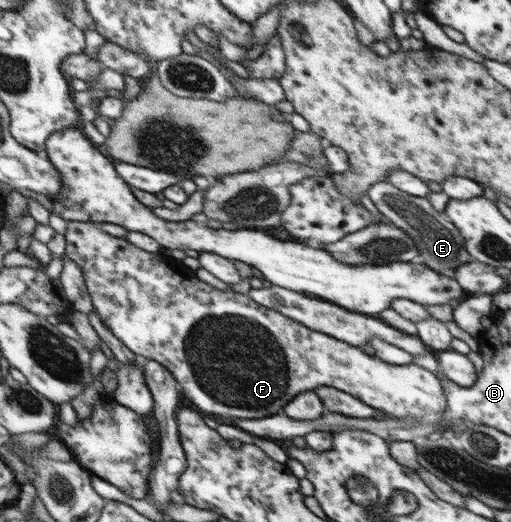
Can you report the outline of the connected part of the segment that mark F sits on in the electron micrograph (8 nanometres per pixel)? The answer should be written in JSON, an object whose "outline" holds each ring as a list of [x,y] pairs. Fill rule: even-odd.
{"outline":[[[67,222],[66,232],[64,234],[66,239],[65,255],[79,265],[82,275],[84,275],[85,284],[90,294],[94,310],[104,322],[104,325],[116,336],[116,338],[124,343],[124,346],[129,351],[135,353],[142,360],[152,360],[160,363],[172,373],[175,380],[180,383],[184,395],[192,401],[204,415],[212,417],[218,416],[220,418],[240,418],[240,419],[260,419],[268,416],[281,413],[283,407],[292,401],[298,393],[303,391],[312,391],[314,388],[320,386],[328,386],[329,388],[336,388],[340,391],[345,391],[362,401],[367,403],[370,407],[378,409],[383,413],[392,415],[394,418],[425,420],[429,416],[441,415],[447,406],[445,393],[441,381],[432,374],[428,369],[422,368],[414,363],[408,365],[398,365],[386,363],[382,359],[375,356],[369,356],[362,351],[358,346],[342,342],[331,335],[326,335],[321,331],[314,331],[299,321],[286,317],[279,311],[264,307],[256,303],[248,294],[234,292],[234,290],[220,290],[212,287],[208,283],[198,279],[194,271],[186,268],[180,261],[173,259],[167,252],[152,252],[140,249],[133,246],[126,238],[117,238],[113,235],[107,234],[96,222]]]}

